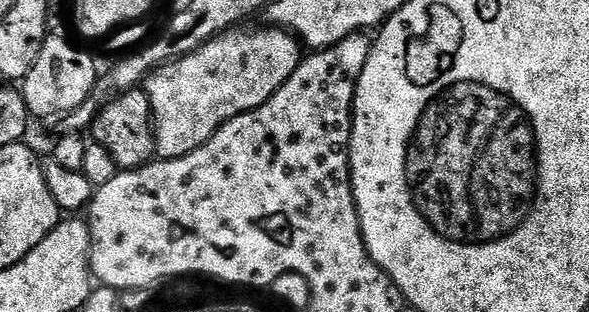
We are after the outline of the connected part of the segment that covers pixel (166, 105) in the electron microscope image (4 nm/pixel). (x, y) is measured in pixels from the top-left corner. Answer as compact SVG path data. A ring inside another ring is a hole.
M277 27L246 28L227 29L211 41L204 42L196 51L170 61L167 65L161 65L146 78L144 88L150 100L154 151L159 158L183 157L196 151L208 139L212 139L214 132L224 123L268 103L268 99L272 99L272 95L280 91L283 83L304 60L299 42L286 30Z

